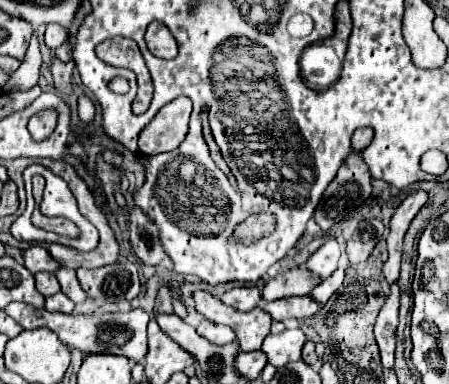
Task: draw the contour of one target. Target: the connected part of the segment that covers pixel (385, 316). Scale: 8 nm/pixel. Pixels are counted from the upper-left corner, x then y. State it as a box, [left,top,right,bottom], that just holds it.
[374,283,400,367]

